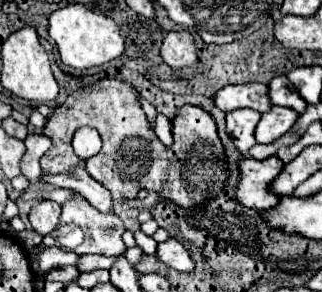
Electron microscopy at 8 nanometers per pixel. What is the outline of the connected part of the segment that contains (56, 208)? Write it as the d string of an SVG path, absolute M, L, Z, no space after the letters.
M41 200L41 202L33 204L33 208L29 212L29 222L35 232L45 236L55 230L55 226L59 224L59 216L61 216L61 206L57 202Z

